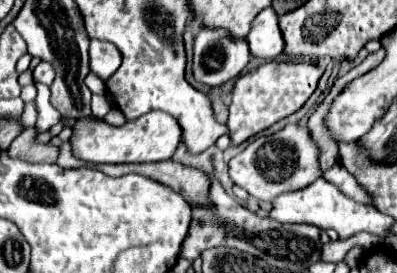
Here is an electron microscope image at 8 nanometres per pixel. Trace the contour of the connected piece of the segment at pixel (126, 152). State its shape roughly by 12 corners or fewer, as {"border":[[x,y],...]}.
{"border":[[150,111],[122,127],[84,117],[72,129],[86,163],[150,163],[172,157],[180,125]]}

